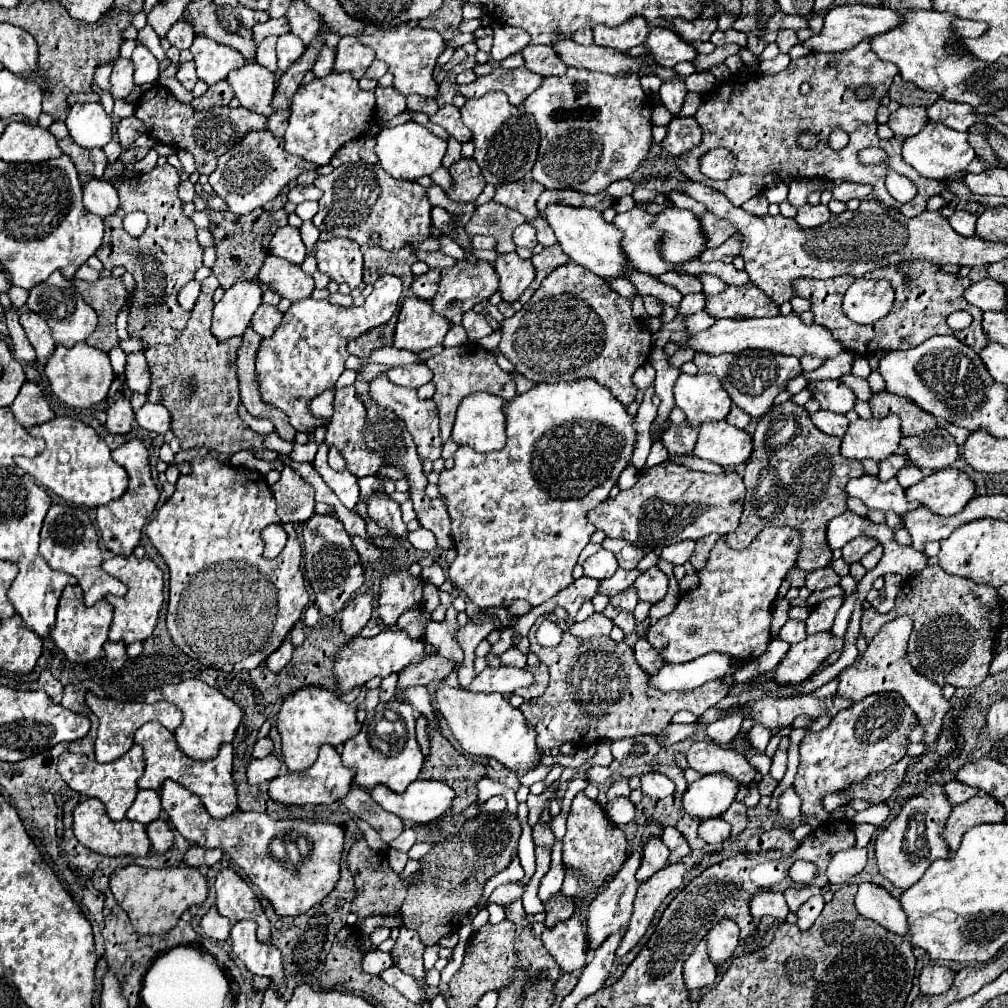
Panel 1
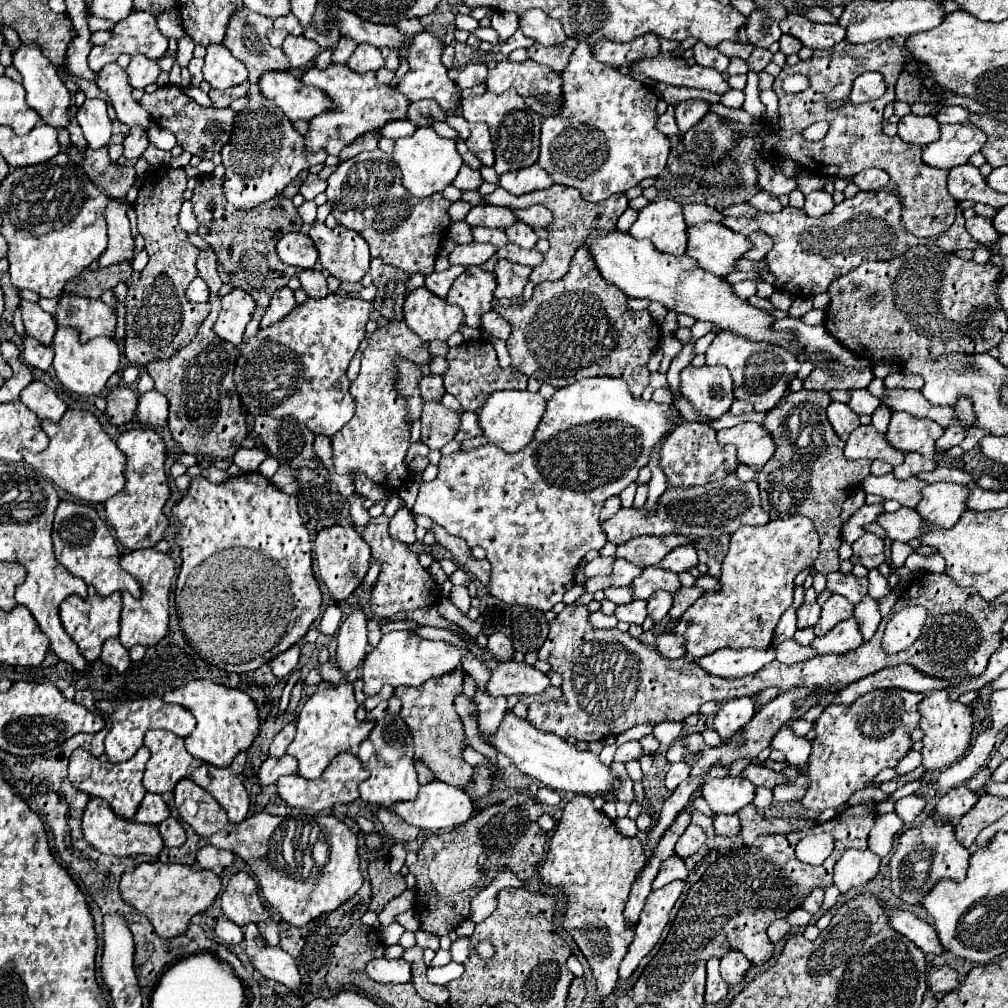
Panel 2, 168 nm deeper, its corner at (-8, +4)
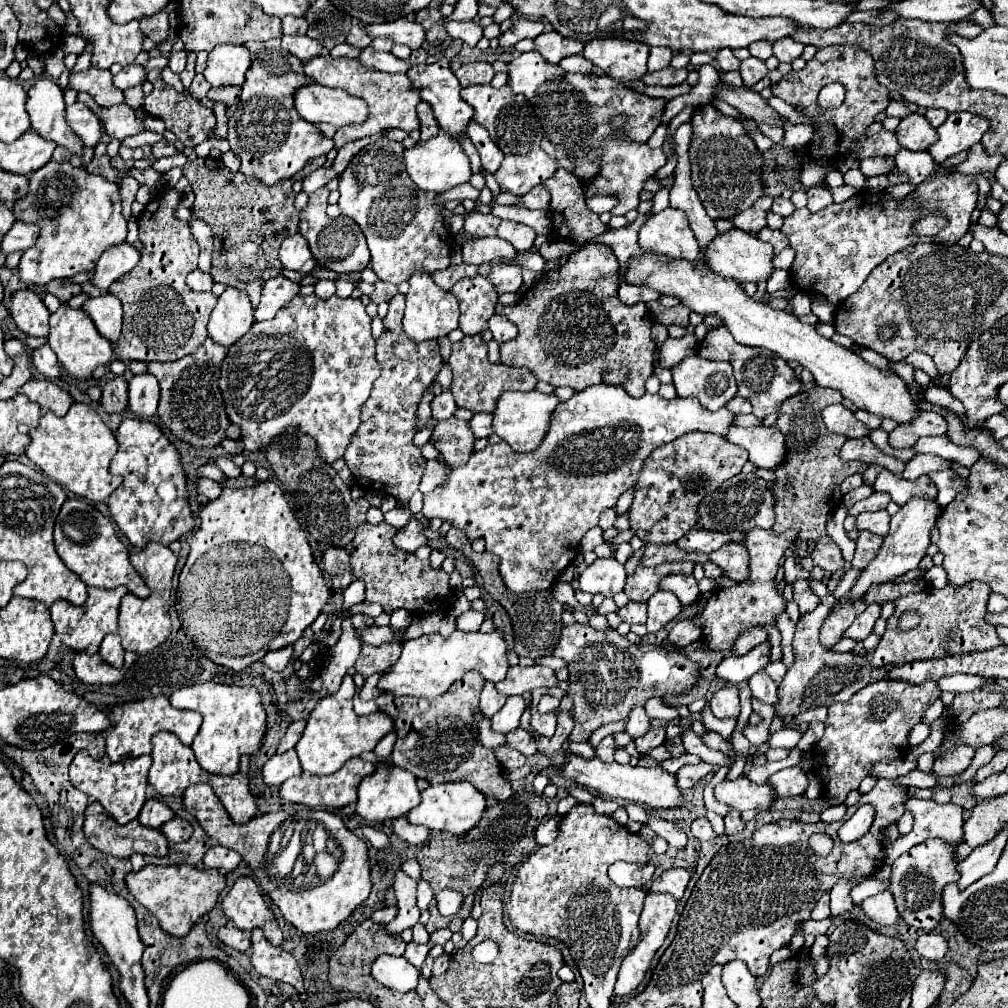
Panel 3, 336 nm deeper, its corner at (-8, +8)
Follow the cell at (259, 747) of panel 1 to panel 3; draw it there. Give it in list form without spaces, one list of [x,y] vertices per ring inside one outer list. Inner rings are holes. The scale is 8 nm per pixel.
[[[299,720],[299,722],[293,722],[293,724],[287,728],[287,732],[285,732],[285,736],[283,736],[283,740],[281,740],[279,748],[277,748],[277,754],[283,754],[283,752],[295,748],[295,744],[299,742],[299,738],[301,738],[301,734],[303,734],[303,730],[305,730],[305,724],[307,724],[305,720]]]

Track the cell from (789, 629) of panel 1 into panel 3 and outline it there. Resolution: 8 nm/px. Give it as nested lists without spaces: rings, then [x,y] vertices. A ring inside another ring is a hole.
[[[795,580],[793,582],[793,600],[799,604],[801,614],[815,610],[817,604],[821,602],[819,596],[809,588],[809,582],[807,580]]]

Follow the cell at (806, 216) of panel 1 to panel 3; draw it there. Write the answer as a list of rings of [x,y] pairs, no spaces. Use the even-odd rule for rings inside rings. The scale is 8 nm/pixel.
[[[825,186],[809,188],[809,190],[807,190],[807,196],[809,196],[809,204],[807,204],[807,208],[809,208],[811,212],[819,212],[819,210],[827,208],[829,204],[833,204],[831,192],[829,192],[829,188],[825,188]]]

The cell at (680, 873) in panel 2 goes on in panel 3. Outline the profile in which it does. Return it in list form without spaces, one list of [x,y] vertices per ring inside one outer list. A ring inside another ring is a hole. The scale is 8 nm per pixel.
[[[671,868],[653,880],[649,892],[653,894],[665,892],[665,894],[671,894],[675,900],[681,900],[685,894],[687,882],[689,882],[689,872],[685,868]]]

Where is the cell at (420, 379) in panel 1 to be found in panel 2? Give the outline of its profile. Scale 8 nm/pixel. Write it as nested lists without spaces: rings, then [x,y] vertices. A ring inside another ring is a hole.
[[[427,374],[419,380],[419,390],[421,390],[423,400],[439,400],[445,392],[443,378],[439,374]]]

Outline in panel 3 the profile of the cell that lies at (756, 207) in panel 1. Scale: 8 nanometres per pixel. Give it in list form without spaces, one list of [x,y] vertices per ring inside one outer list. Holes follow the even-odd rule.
[[[777,196],[775,202],[773,202],[773,206],[771,206],[771,212],[775,212],[775,214],[779,214],[779,216],[785,218],[787,214],[795,212],[795,206],[791,204],[791,200],[785,200],[783,196]]]

